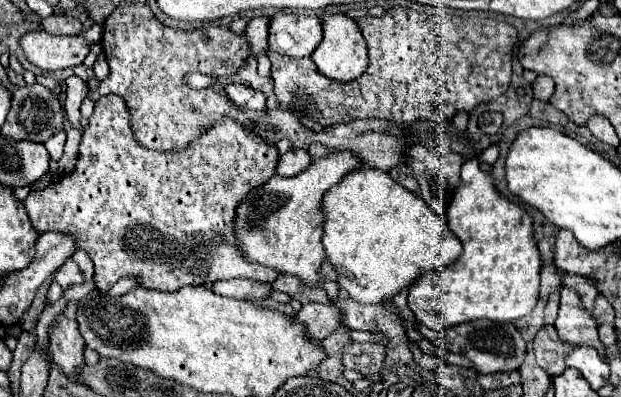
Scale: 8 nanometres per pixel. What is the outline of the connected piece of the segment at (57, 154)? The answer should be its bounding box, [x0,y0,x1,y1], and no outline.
[45,132,65,160]

